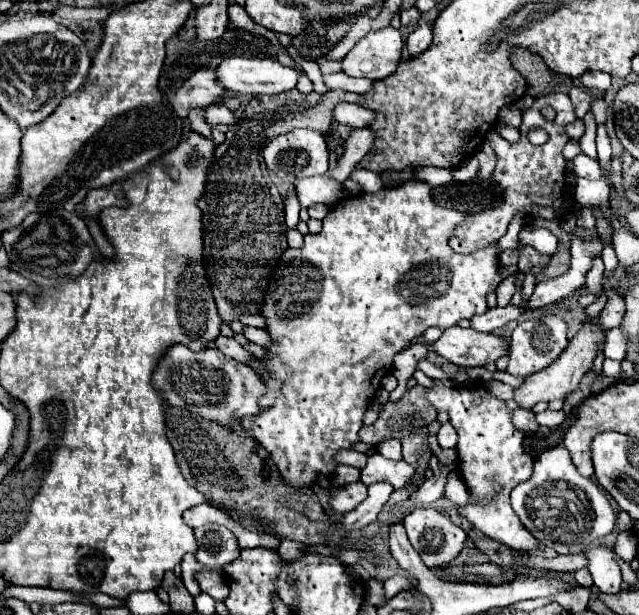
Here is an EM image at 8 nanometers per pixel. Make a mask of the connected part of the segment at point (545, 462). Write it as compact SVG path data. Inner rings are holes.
M558 444L556 448L548 448L544 450L536 462L534 462L534 474L528 482L522 482L520 486L516 486L510 492L510 502L514 512L518 514L518 518L522 520L522 524L532 532L532 536L536 540L540 540L544 546L554 548L558 554L580 554L584 552L596 538L606 536L608 532L612 532L614 524L616 524L616 514L612 518L612 506L608 502L608 498L602 494L602 490L598 488L598 484L590 478L584 478L582 474L576 472L568 450Z

